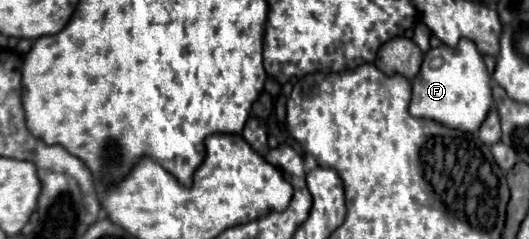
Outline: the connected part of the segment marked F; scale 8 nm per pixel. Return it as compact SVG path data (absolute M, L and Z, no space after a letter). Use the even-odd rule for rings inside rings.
M460 39L456 47L440 45L424 55L420 73L412 85L410 113L420 119L440 121L452 129L464 129L474 133L480 129L484 117L492 107L492 87L490 73L476 45L470 39Z

